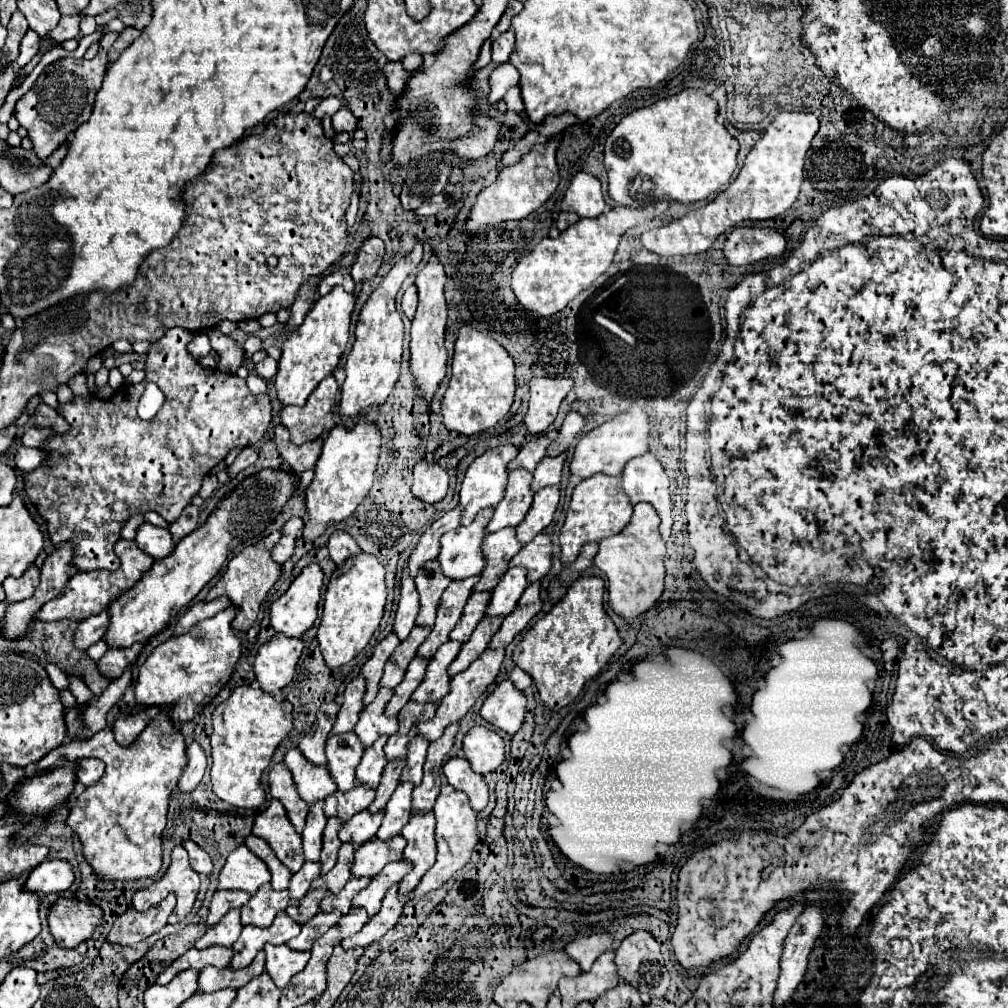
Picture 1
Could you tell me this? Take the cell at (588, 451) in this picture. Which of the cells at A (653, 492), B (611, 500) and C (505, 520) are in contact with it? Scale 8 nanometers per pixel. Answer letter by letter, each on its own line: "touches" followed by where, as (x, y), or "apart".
A: touches (628, 461)
B: touches (601, 473)
C: apart

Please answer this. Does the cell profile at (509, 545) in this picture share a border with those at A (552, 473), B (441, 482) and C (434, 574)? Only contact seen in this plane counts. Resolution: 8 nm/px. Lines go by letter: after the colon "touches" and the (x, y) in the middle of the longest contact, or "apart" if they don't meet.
A: apart
B: apart
C: apart

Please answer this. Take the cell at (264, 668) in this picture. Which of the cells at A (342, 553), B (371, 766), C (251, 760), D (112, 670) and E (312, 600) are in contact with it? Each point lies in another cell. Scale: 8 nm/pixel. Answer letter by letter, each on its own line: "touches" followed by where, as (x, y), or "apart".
A: apart
B: apart
C: touches (264, 690)
D: apart
E: touches (288, 635)

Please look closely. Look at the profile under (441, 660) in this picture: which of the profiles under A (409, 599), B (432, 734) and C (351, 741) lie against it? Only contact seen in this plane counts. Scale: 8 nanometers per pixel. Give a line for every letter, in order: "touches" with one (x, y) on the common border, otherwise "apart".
A: apart
B: touches (446, 692)
C: apart

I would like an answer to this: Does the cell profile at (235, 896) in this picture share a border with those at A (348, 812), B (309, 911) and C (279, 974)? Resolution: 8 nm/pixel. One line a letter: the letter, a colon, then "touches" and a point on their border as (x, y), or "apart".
A: apart
B: apart
C: apart

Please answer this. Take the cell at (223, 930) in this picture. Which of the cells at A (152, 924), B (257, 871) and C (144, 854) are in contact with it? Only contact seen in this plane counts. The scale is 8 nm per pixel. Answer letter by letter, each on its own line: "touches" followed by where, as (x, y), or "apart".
A: apart
B: apart
C: apart

